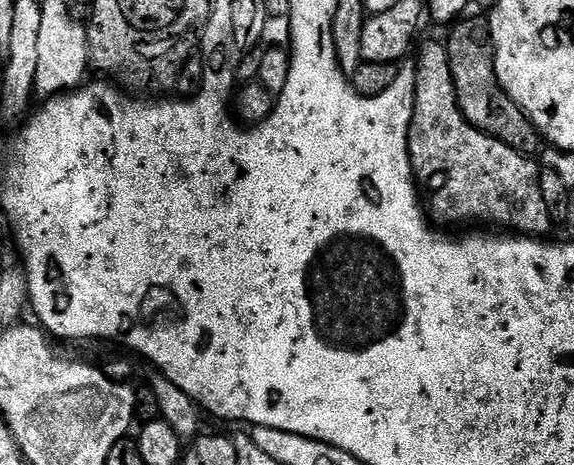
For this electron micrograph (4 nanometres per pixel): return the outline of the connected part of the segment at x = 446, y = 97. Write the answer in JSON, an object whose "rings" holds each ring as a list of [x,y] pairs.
{"rings":[[[440,40],[426,41],[417,46],[418,61],[413,62],[416,75],[414,92],[414,110],[412,123],[408,131],[408,151],[414,168],[415,182],[423,190],[430,192],[428,213],[431,218],[439,217],[442,221],[483,221],[486,225],[499,225],[499,230],[509,231],[514,235],[529,235],[541,238],[550,229],[552,210],[544,203],[540,192],[540,169],[533,165],[527,154],[516,151],[500,139],[469,125],[458,106],[456,87],[452,79],[452,67],[448,51]]]}

